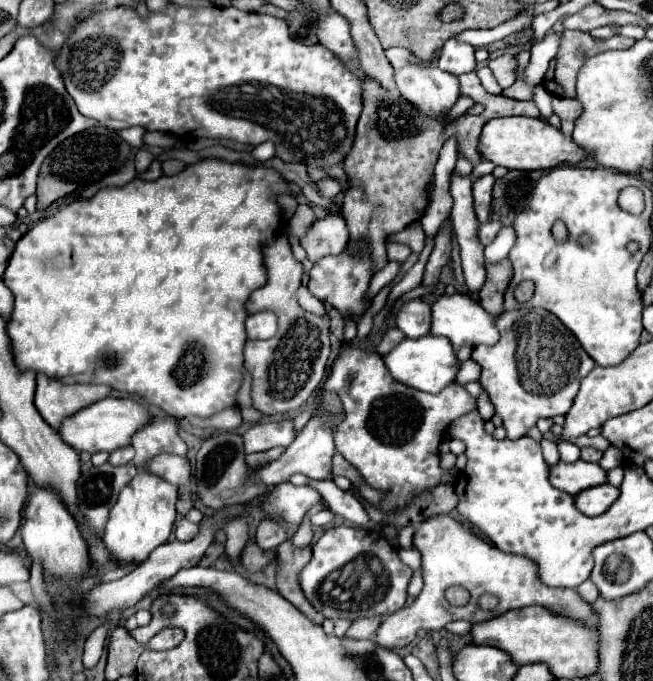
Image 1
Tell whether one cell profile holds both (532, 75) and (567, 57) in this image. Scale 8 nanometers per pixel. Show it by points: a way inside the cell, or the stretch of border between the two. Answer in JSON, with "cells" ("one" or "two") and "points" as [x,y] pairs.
{"cells":"two","points":[[541,85],[544,74],[548,71],[552,58],[554,58],[554,56],[556,56],[556,54],[558,53],[561,32]]}

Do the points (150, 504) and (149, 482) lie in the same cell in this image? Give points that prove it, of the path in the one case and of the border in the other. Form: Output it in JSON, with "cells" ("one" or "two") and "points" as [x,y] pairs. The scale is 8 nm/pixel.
{"cells":"one","points":[[149,493]]}

